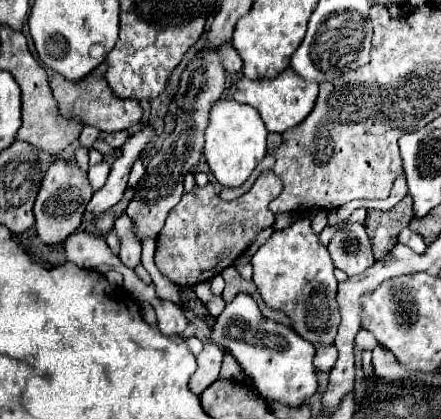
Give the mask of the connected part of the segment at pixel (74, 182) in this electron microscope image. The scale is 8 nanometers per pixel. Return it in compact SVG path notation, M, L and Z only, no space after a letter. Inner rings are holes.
M56 159L48 171L44 173L36 203L34 203L34 215L36 215L36 231L38 237L46 243L46 245L54 245L54 243L62 243L62 239L66 239L66 235L74 233L80 223L82 223L82 213L86 209L86 203L92 197L92 185L88 181L86 171L82 171L76 161L64 161L64 159Z

